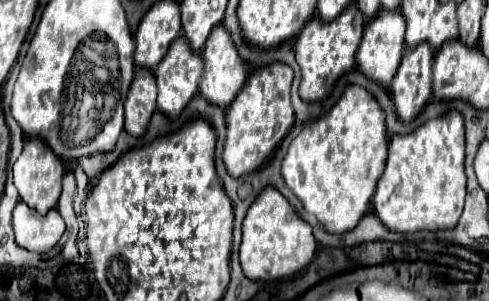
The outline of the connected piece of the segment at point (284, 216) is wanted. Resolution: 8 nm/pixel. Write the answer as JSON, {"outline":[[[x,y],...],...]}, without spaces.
{"outline":[[[266,186],[250,204],[246,218],[242,222],[240,264],[246,278],[276,280],[296,274],[298,270],[310,264],[314,252],[316,240],[312,236],[312,226],[298,216],[298,212],[274,186]]]}

